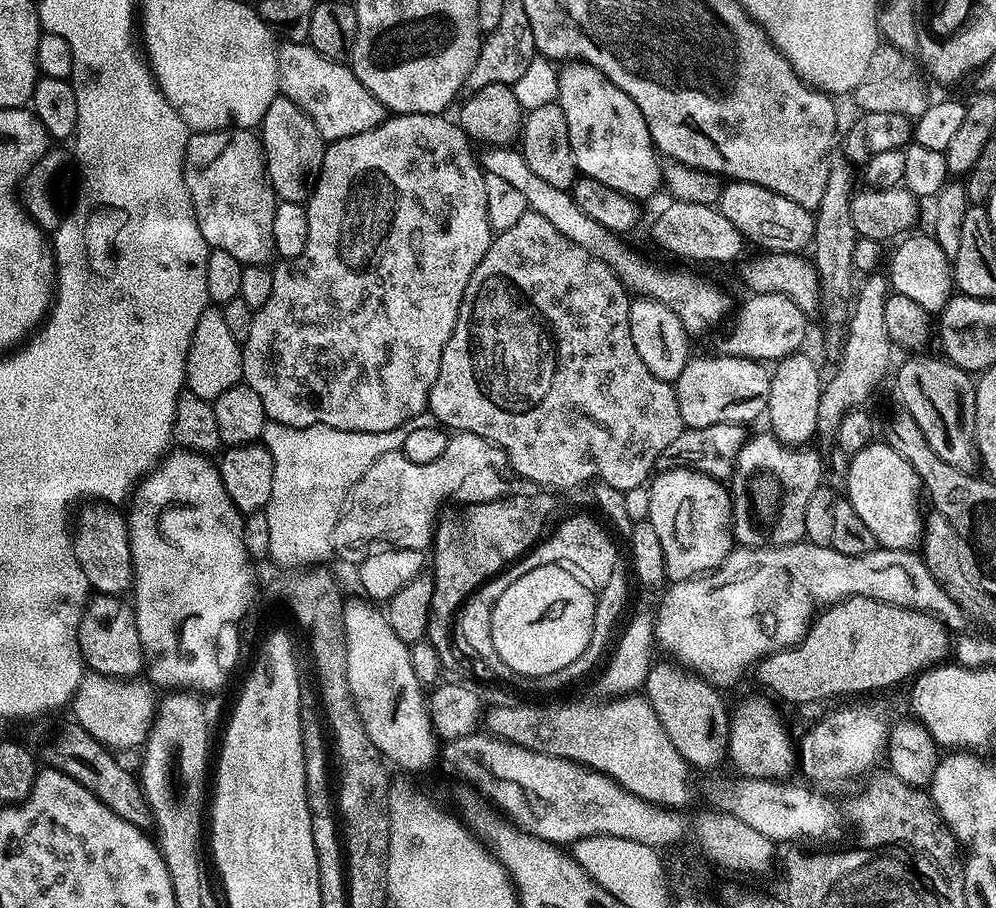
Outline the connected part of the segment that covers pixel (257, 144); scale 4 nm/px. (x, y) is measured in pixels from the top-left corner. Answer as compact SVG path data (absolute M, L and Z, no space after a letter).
M223 128L217 132L192 132L186 146L184 181L192 199L194 214L198 218L198 230L202 230L202 238L206 238L209 249L226 250L226 254L234 254L234 258L238 258L242 265L267 265L268 259L273 259L276 250L274 210L278 197L268 183L264 145L255 131L247 128Z

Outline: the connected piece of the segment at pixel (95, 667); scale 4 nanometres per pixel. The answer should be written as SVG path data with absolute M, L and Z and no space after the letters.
M93 595L80 619L76 639L80 653L84 655L85 665L95 675L117 681L139 677L146 668L142 638L138 638L136 610L126 601L127 599L119 596Z

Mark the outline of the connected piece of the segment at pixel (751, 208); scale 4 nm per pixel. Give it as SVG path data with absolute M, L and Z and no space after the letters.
M729 180L720 189L718 201L720 212L744 236L745 241L757 244L760 250L771 252L803 253L811 245L814 238L816 217L809 209L798 206L798 202L790 202L782 194L774 190L766 190L766 186L758 186L754 182Z

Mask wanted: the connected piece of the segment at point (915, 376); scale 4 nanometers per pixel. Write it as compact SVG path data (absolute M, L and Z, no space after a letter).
M914 356L899 368L896 374L896 388L903 403L901 405L921 427L930 448L944 462L950 463L950 466L954 466L955 469L973 473L980 464L976 436L975 381L969 373L962 371L956 364L951 364L941 357L938 358Z

